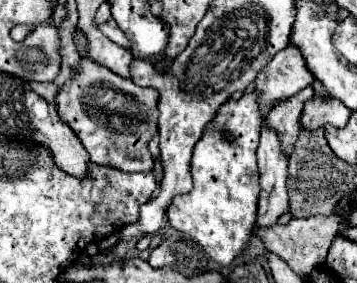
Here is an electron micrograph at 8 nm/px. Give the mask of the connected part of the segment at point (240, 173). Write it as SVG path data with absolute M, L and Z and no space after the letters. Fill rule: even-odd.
M250 92L240 100L230 98L224 102L194 146L190 162L194 182L192 190L174 198L166 210L172 228L192 236L206 254L222 266L230 266L232 260L248 246L250 230L256 224L260 194L256 148L260 128L262 112L258 110L258 94ZM222 130L226 130L226 134L222 134Z

